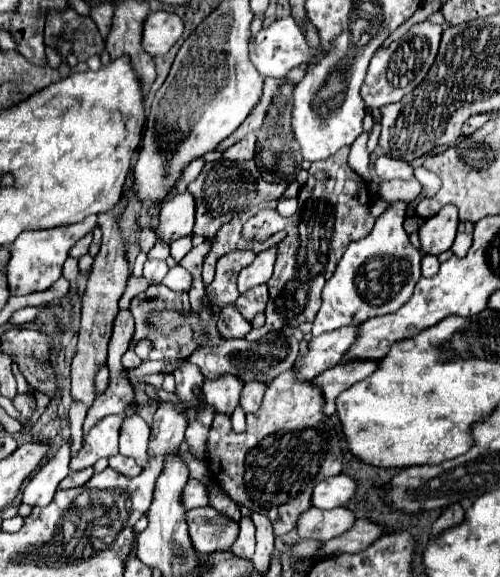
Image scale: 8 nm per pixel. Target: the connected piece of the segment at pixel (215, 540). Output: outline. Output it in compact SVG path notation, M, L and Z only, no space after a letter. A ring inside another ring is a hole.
M209 505L187 511L187 523L191 541L199 553L229 551L239 535L239 523Z

